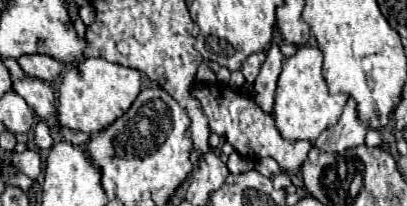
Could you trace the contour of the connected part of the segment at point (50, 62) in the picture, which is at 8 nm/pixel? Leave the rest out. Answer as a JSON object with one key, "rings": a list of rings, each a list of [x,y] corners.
{"rings":[[[22,55],[18,57],[18,65],[22,67],[26,75],[42,79],[42,81],[52,81],[62,71],[60,63],[50,55]]]}

